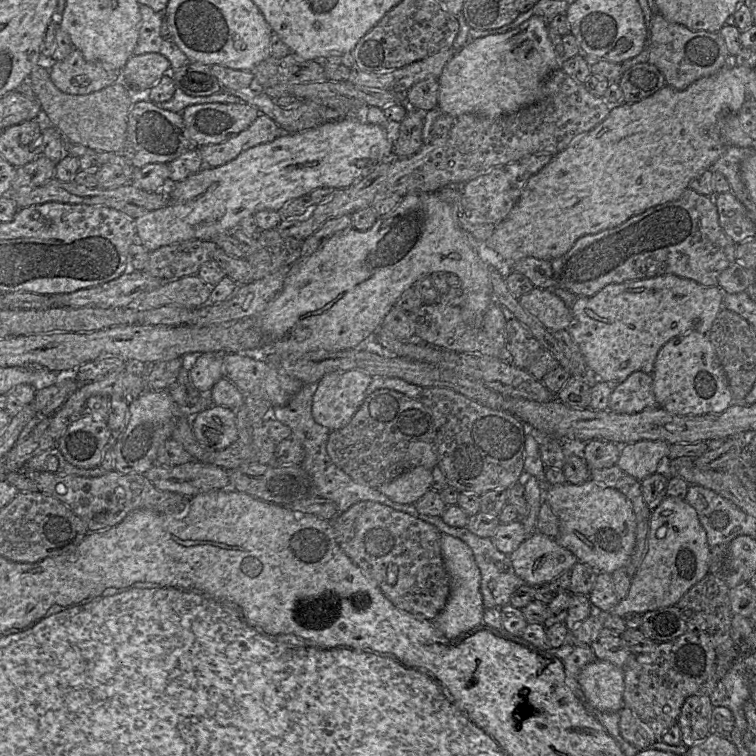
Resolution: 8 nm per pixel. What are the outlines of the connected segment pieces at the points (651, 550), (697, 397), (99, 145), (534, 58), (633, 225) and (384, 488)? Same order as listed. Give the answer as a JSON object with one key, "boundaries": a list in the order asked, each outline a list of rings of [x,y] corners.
{"boundaries":[[[[668,494],[651,511],[647,549],[631,579],[627,595],[611,611],[593,611],[592,614],[569,631],[565,644],[590,645],[604,628],[610,615],[624,617],[629,613],[644,614],[675,605],[680,598],[709,573],[710,547],[707,535],[699,522],[695,509],[684,499]]],[[[698,331],[675,336],[658,351],[651,373],[658,407],[675,415],[721,413],[733,404],[726,375],[706,334]]],[[[36,65],[28,81],[41,104],[42,118],[57,128],[70,142],[106,152],[121,153],[126,140],[127,119],[134,103],[133,94],[118,81],[104,89],[85,95],[72,95],[59,90],[50,78],[50,71]]],[[[533,16],[505,33],[488,35],[469,41],[455,53],[439,77],[438,106],[451,116],[476,114],[489,118],[515,113],[541,99],[541,90],[548,76],[561,67],[561,61],[549,38],[548,21]]],[[[688,187],[677,200],[651,207],[614,228],[580,237],[568,252],[553,259],[551,265],[559,287],[577,296],[593,296],[611,283],[663,274],[692,279],[703,286],[717,286],[719,274],[736,260],[736,246],[719,224],[714,197],[699,194]]],[[[417,466],[376,489],[396,503],[414,504],[431,489],[431,482],[432,469]]]]}

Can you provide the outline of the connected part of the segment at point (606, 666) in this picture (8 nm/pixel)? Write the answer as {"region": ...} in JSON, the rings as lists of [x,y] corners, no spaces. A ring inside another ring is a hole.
{"region":[[[594,660],[585,665],[578,682],[587,708],[602,712],[618,712],[624,707],[624,672],[609,662]]]}

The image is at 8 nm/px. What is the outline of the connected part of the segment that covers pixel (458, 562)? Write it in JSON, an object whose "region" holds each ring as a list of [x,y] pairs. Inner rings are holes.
{"region":[[[442,533],[440,547],[445,569],[450,579],[450,594],[442,612],[431,620],[448,639],[456,639],[483,623],[483,597],[480,591],[481,574],[471,548],[461,539]]]}

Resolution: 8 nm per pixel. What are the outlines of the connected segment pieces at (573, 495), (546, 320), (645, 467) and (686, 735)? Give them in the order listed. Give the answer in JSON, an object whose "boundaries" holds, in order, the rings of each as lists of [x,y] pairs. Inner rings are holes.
{"boundaries":[[[[590,478],[581,484],[542,483],[543,500],[559,519],[556,542],[597,572],[611,574],[624,567],[634,546],[636,528],[635,515],[627,497],[614,488],[600,486]]],[[[536,288],[521,296],[519,303],[536,317],[550,332],[568,328],[571,310],[550,290]]],[[[639,440],[624,444],[620,448],[616,465],[641,481],[666,464],[669,445],[661,440]]],[[[693,695],[686,699],[677,723],[682,733],[682,744],[687,748],[701,743],[710,734],[712,710],[710,696]]]]}

